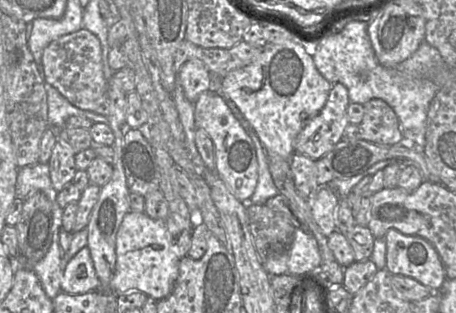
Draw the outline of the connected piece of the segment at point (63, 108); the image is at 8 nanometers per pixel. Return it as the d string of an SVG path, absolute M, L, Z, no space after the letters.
M46 85L46 89L50 127L61 128L70 117L82 117L99 123L108 123L106 116L77 108L51 86Z

